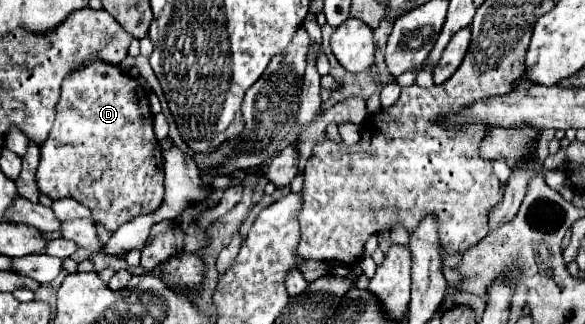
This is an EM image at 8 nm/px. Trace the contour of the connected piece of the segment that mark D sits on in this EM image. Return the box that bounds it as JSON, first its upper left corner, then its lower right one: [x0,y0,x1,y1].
[36,61,162,233]

